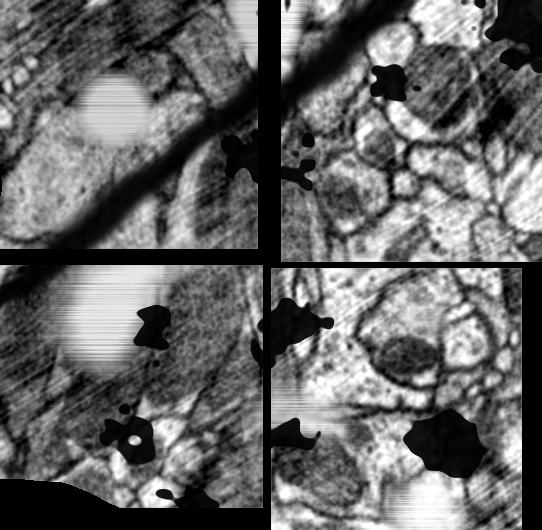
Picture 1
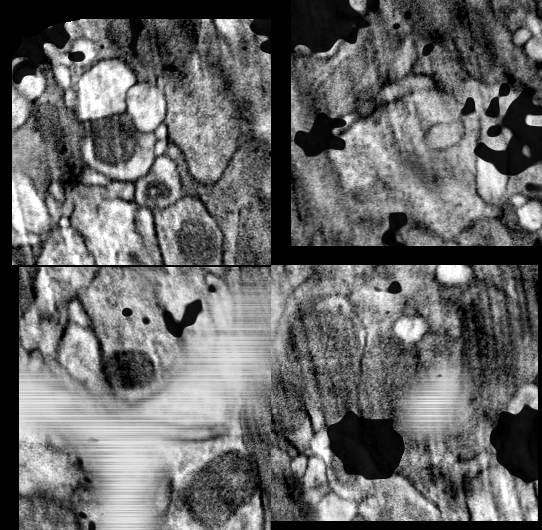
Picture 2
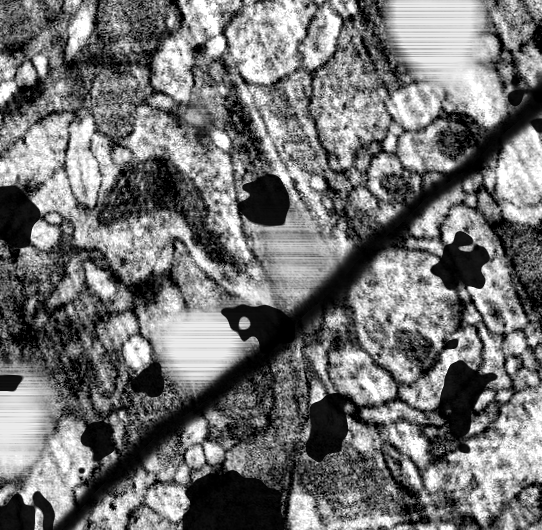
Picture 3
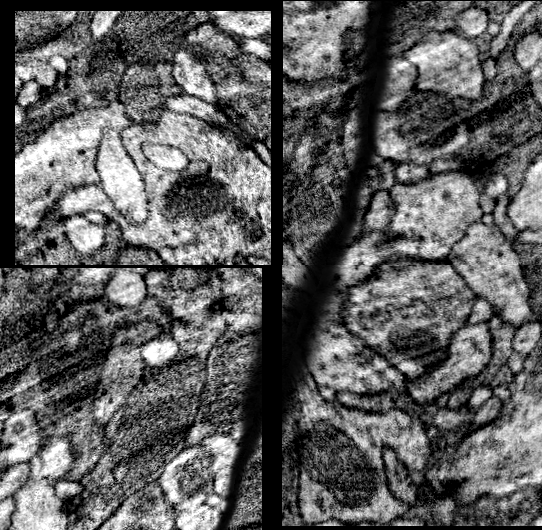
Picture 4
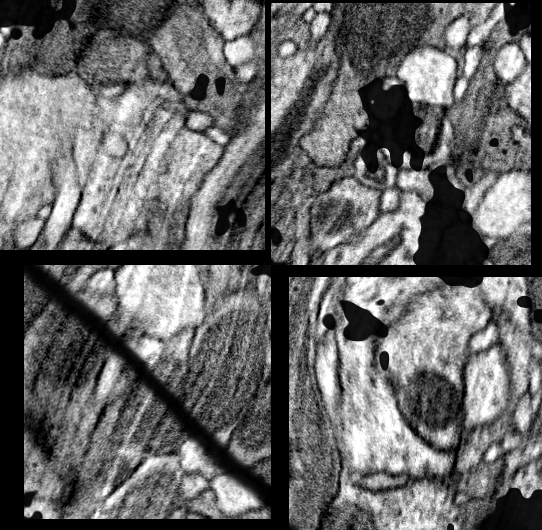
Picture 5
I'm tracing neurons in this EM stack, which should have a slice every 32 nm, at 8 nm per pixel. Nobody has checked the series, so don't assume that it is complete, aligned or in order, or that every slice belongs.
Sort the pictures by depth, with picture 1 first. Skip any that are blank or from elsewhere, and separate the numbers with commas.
1, 5, 2, 4, 3

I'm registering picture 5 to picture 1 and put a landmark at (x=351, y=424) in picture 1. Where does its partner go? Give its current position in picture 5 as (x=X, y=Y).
(x=385, y=496)

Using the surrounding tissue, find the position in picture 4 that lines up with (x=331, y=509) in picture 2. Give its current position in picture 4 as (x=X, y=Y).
(x=207, y=522)

